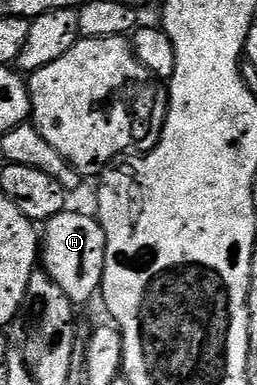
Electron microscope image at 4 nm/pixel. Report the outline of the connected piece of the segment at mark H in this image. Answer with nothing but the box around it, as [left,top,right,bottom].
[40,210,106,306]

